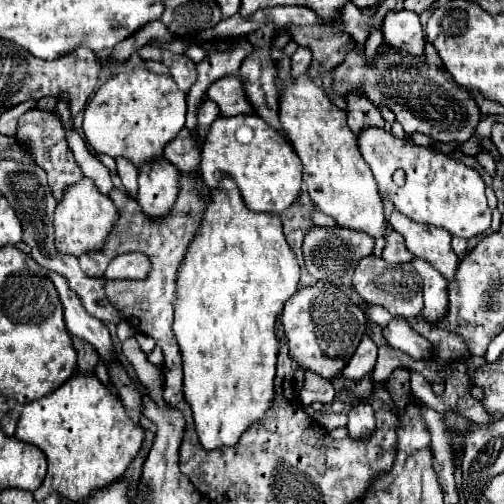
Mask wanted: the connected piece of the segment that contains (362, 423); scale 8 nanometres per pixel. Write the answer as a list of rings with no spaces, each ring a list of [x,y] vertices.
[[[366,398],[358,400],[356,408],[348,412],[348,434],[356,438],[366,438],[374,432],[374,410]]]

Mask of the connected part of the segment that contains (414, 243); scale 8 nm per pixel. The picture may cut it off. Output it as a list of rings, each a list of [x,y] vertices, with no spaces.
[[[394,210],[388,218],[388,222],[392,224],[392,228],[396,232],[400,232],[404,236],[406,248],[418,256],[428,260],[430,264],[434,264],[434,268],[438,268],[438,272],[442,272],[442,276],[446,276],[446,280],[454,280],[454,272],[458,266],[458,256],[454,254],[454,250],[450,248],[450,232],[446,232],[444,228],[434,228],[434,226],[426,226],[426,224],[418,224],[410,218],[406,218],[404,214],[400,214],[398,210]]]

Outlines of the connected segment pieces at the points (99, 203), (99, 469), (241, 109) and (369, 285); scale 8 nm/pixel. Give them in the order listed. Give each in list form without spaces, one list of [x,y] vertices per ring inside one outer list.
[[[82,178],[78,184],[66,188],[64,198],[56,206],[54,230],[56,230],[56,248],[60,254],[82,256],[84,252],[100,252],[118,222],[118,210],[108,196],[102,196],[90,178]]]
[[[74,372],[70,380],[62,384],[62,388],[56,388],[54,392],[50,392],[50,396],[34,400],[22,408],[20,420],[16,424],[16,438],[38,446],[48,458],[48,474],[42,486],[34,492],[36,500],[44,500],[52,492],[58,492],[70,502],[82,502],[86,494],[92,492],[92,488],[106,486],[126,472],[142,446],[144,428],[126,414],[120,396],[112,392],[110,386],[102,384],[94,372]]]
[[[226,76],[208,88],[208,98],[220,106],[222,116],[254,114],[252,104],[246,98],[244,84],[236,76]]]
[[[374,256],[362,258],[356,272],[354,272],[354,288],[360,296],[364,296],[364,300],[384,306],[392,316],[416,318],[416,316],[420,316],[420,312],[424,308],[422,278],[418,276],[418,272],[410,264],[388,266],[384,260],[374,258]]]

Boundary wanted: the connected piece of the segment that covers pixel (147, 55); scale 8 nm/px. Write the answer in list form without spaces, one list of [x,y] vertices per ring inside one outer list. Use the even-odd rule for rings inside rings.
[[[142,46],[140,50],[138,50],[138,54],[144,58],[144,60],[164,60],[164,56],[166,56],[166,52],[164,50],[158,50],[158,48],[150,48],[150,46]]]

